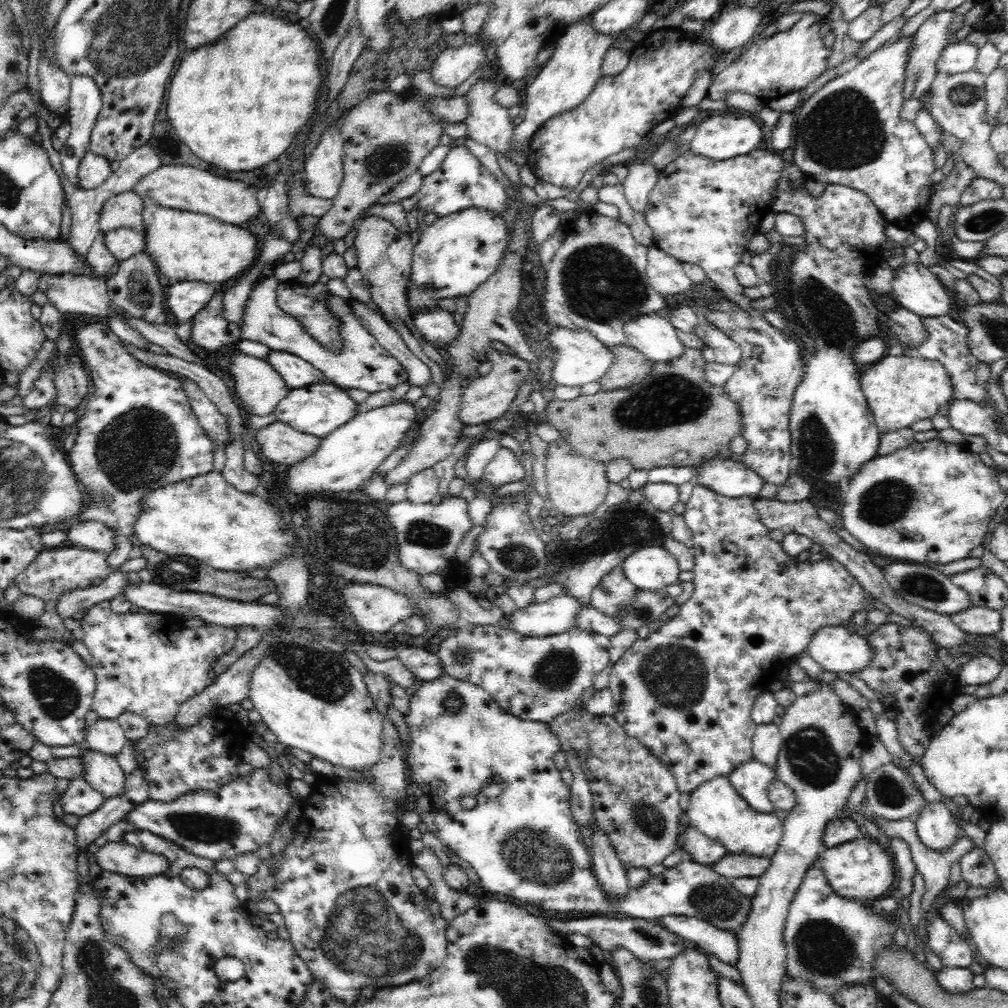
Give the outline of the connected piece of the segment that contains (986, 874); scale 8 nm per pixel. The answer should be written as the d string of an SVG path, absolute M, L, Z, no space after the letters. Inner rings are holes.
M972 847L970 852L959 858L961 877L970 887L992 887L999 884L999 876L992 862L983 848Z

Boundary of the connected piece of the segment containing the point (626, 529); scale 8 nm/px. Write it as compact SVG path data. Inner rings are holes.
M630 490L628 502L620 506L612 506L610 510L610 524L604 524L598 530L598 538L590 538L588 534L576 540L562 539L560 534L552 536L552 540L545 544L546 568L538 576L538 580L546 580L548 583L560 583L562 594L572 596L581 607L586 607L591 602L592 591L605 574L608 574L614 566L621 565L626 556L634 554L646 546L660 546L671 539L671 513L661 512L653 508L644 498L643 490Z

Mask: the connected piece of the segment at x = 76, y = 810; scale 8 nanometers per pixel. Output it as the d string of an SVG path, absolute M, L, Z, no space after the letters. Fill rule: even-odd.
M80 777L70 781L59 800L66 814L82 817L96 812L106 798Z

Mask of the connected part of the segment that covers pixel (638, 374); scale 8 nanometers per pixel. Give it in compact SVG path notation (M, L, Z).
M628 344L613 347L612 353L614 358L610 368L598 380L602 391L613 391L638 384L646 378L646 374L654 365Z

